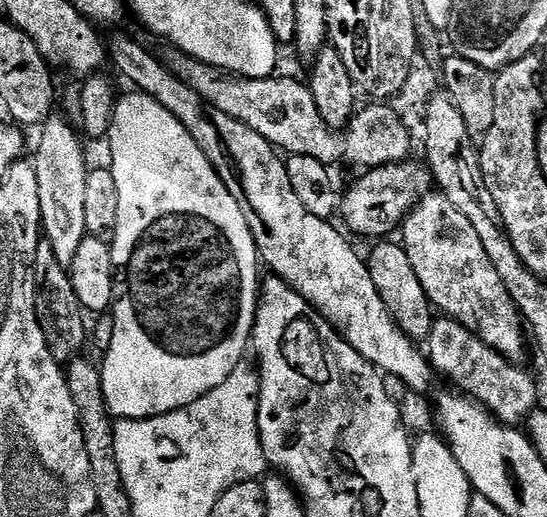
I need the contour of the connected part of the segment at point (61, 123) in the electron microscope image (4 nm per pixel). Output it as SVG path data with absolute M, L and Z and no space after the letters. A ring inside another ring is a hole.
M52 116L43 123L39 134L39 147L35 150L33 165L37 172L37 196L39 197L38 221L43 222L45 240L53 248L57 260L64 268L70 268L81 240L88 237L85 228L85 180L89 173L87 154L79 140L78 129L70 126L66 117Z

